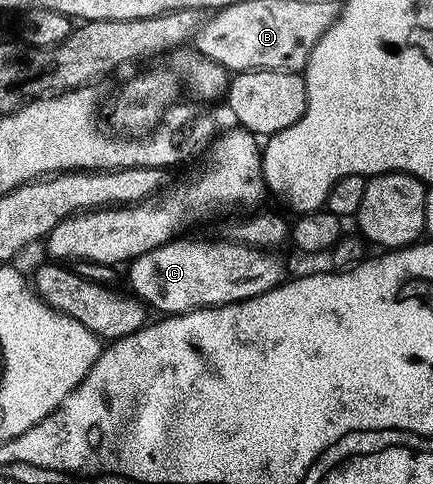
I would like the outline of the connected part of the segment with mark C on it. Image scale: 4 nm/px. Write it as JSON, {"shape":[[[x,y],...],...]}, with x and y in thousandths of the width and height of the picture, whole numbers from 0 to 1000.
{"shape":[[[402,492],[339,525],[321,525],[293,548],[305,605],[363,649],[411,653],[453,636],[550,628],[640,593],[661,576],[658,545],[630,517],[520,496]]]}

